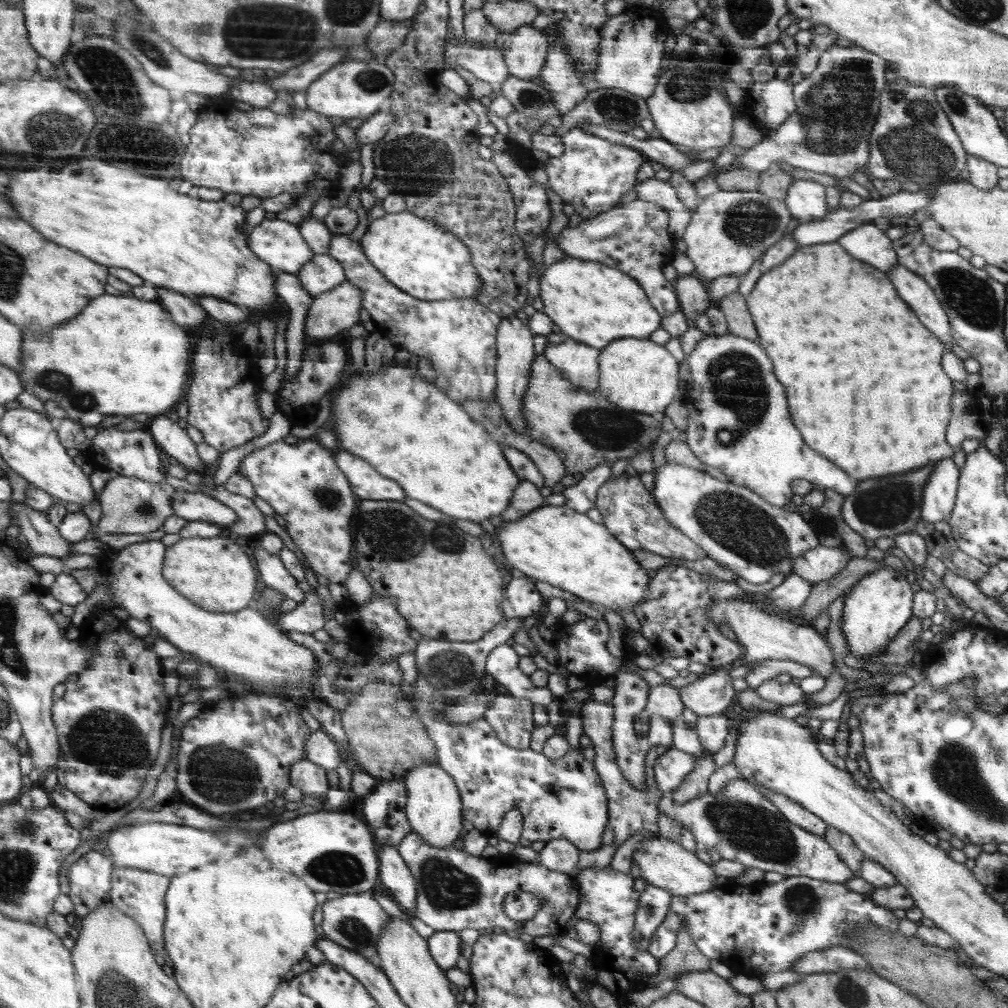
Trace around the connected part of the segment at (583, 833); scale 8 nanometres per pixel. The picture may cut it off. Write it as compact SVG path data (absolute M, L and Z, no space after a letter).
M417 672L414 686L409 689L409 701L416 714L421 716L422 724L426 725L429 736L437 747L437 760L446 772L453 777L461 791L463 813L474 829L487 837L495 835L504 822L508 812L517 810L522 817L523 833L516 843L522 846L531 846L533 842L546 842L552 839L566 839L572 842L581 852L590 852L600 848L602 832L608 823L609 808L606 808L604 784L595 765L584 759L581 749L569 750L562 758L550 760L544 752L536 752L530 747L522 750L506 746L498 740L488 721L482 716L468 725L450 723L446 717L439 715L446 705L454 704L446 694L436 693L437 688L430 685L422 672Z

